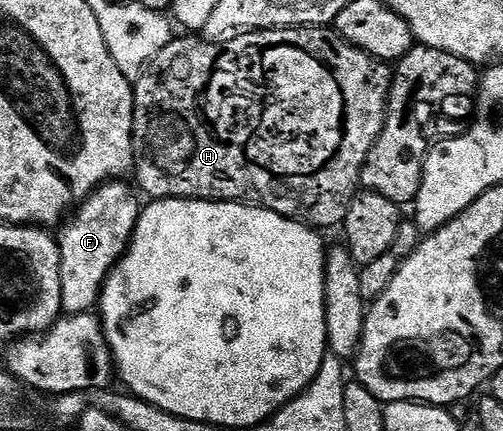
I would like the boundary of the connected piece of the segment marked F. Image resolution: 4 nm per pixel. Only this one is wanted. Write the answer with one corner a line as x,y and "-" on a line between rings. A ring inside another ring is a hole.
112,180
92,190
58,231
63,314
86,314
96,309
103,283
131,245
141,202
135,199
136,191
125,183
123,180

